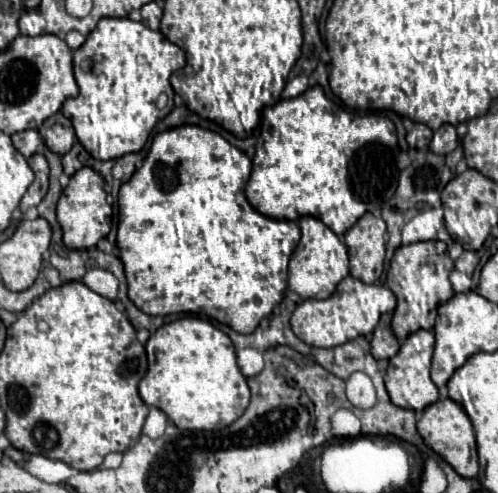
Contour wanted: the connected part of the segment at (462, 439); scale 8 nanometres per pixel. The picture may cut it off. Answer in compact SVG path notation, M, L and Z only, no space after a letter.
M446 397L428 405L422 413L422 419L418 421L418 433L422 435L424 443L432 447L436 453L440 453L462 477L478 477L478 453L474 429L468 415L456 401Z

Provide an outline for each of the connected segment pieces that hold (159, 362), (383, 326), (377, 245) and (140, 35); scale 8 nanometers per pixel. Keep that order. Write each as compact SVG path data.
M180 317L172 323L162 325L154 335L150 335L144 347L148 353L148 371L140 381L140 397L144 399L146 405L162 409L178 429L188 431L224 429L246 411L250 403L250 389L246 377L242 375L236 363L234 343L224 331L214 327L210 321L198 317Z
M388 313L382 315L380 323L376 325L370 345L372 345L372 357L376 357L376 359L390 359L390 357L394 357L398 353L400 343L392 333L390 315Z
M366 213L348 229L344 235L344 243L350 255L350 275L364 281L374 283L380 279L384 269L384 241L386 223L382 217Z
M128 17L100 19L84 45L74 51L74 77L80 93L62 105L62 113L70 113L72 127L84 149L102 161L140 151L154 125L173 108L174 102L170 100L165 109L158 109L156 99L160 93L174 97L168 79L184 63L184 51L160 31L152 31Z

